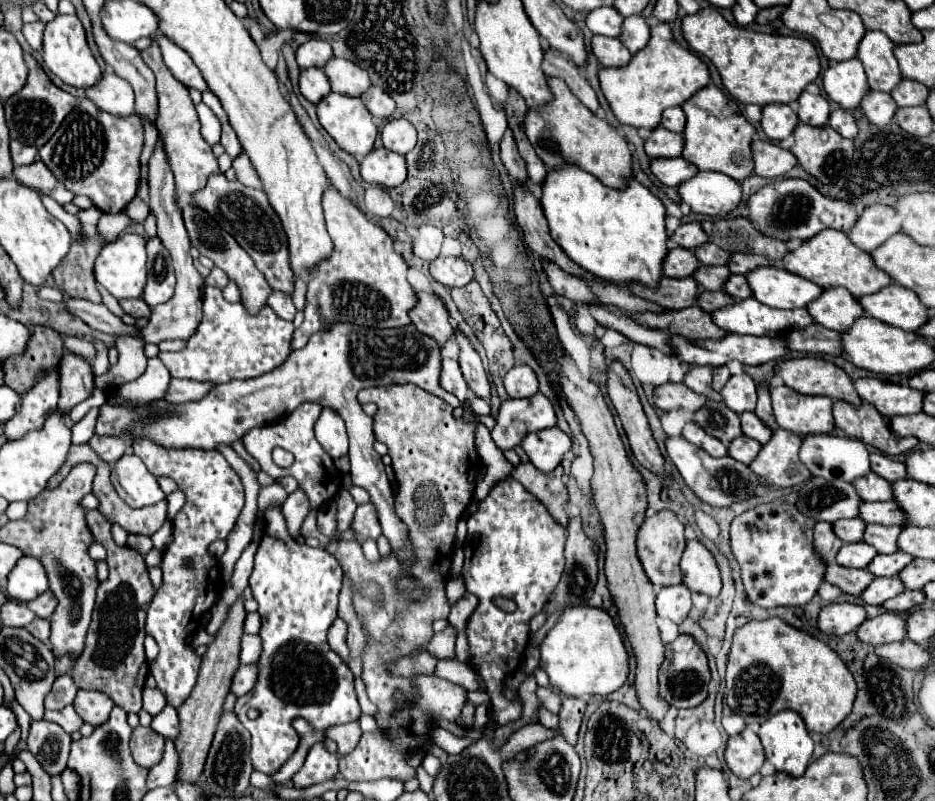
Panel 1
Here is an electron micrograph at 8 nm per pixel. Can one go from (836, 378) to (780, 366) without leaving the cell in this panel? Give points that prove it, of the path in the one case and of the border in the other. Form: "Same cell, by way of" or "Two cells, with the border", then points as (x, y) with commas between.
Same cell, by way of (808, 365)

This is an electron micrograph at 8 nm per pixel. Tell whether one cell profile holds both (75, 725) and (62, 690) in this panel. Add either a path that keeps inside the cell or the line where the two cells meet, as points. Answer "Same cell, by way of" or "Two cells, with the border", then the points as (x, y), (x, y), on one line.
Two cells, with the border (46, 710), (59, 710), (62, 709), (64, 706), (73, 704)

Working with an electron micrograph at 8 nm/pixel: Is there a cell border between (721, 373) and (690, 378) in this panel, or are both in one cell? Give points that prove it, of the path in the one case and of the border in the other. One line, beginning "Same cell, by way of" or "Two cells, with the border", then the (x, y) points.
Two cells, with the border (716, 368), (713, 371), (712, 388), (715, 391), (719, 392)

